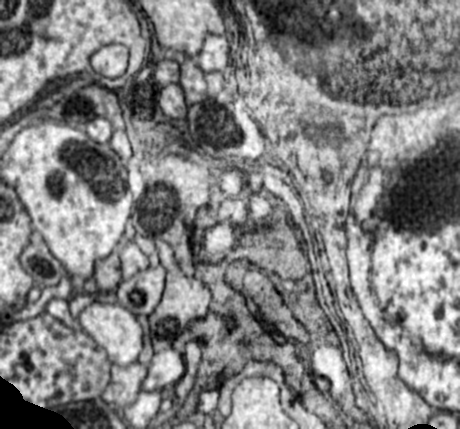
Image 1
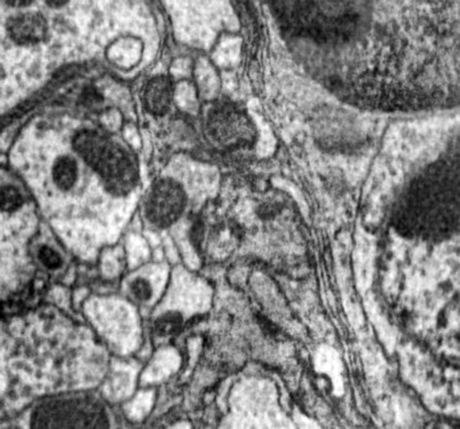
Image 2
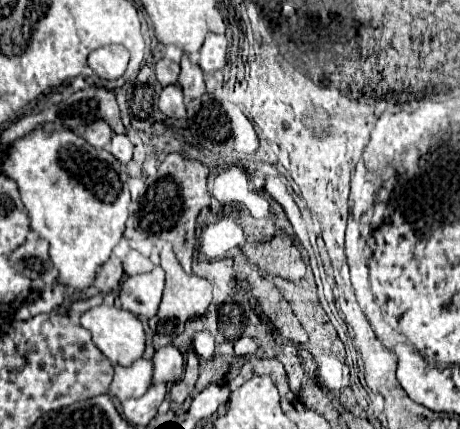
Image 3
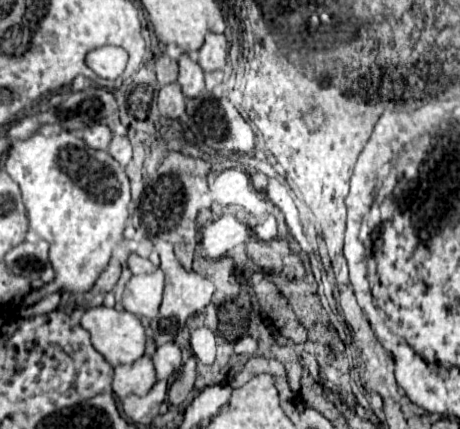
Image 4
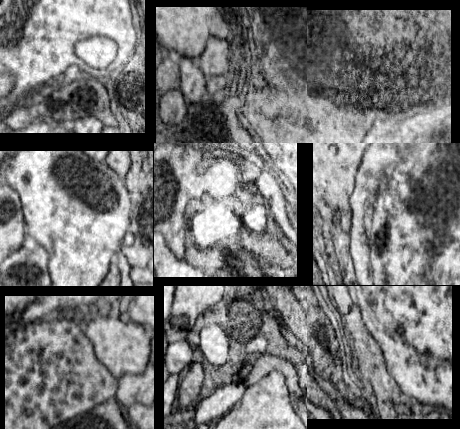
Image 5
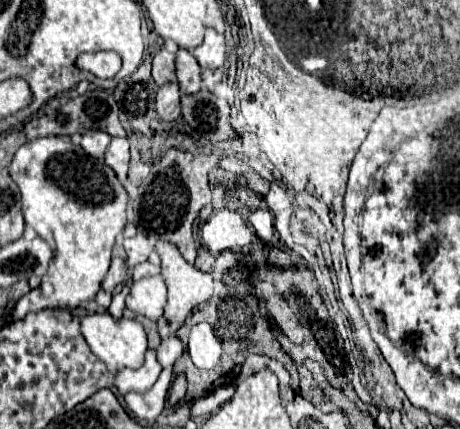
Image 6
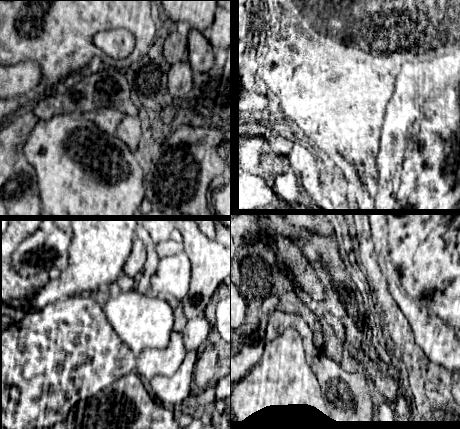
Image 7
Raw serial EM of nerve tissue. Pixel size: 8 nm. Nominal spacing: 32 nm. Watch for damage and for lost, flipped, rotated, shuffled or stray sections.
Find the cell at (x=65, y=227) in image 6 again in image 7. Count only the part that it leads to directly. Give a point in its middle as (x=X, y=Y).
(x=89, y=180)

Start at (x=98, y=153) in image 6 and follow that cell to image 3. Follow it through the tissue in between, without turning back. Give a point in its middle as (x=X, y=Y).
(x=99, y=134)

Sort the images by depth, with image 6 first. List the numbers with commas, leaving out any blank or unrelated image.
6, 7, 5, 4, 3, 1, 2

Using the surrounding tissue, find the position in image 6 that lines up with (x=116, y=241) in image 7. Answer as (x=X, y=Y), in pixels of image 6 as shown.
(x=95, y=256)

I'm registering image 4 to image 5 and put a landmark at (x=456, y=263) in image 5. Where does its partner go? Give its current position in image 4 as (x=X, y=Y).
(x=450, y=264)

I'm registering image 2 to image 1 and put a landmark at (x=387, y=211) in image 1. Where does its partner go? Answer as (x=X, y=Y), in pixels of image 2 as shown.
(x=394, y=215)

